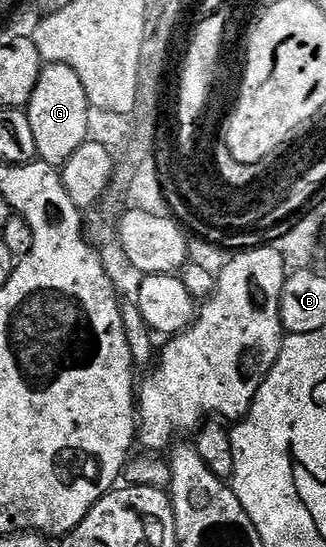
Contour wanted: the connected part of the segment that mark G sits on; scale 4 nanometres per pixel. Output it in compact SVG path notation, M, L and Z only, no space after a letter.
M53 62L44 65L39 73L37 88L25 107L29 116L29 124L33 127L33 136L37 140L38 161L61 168L81 148L81 144L89 141L87 134L91 130L93 109L89 96L81 78L65 63Z

